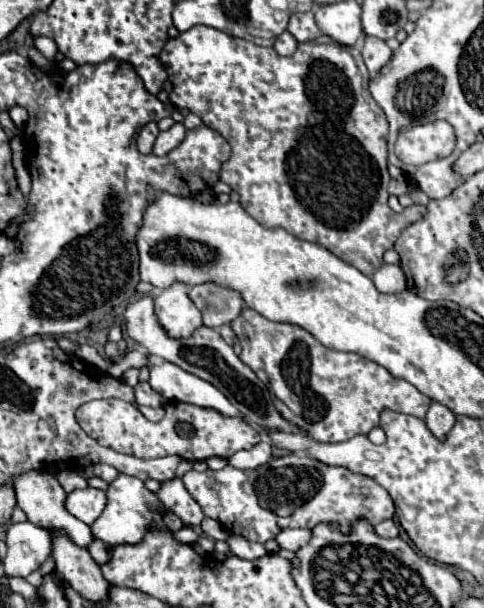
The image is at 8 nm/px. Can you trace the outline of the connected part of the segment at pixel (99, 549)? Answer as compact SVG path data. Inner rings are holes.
M94 540L94 542L88 546L88 552L90 552L90 556L92 556L98 564L106 564L106 560L110 560L110 548L108 548L102 540Z

